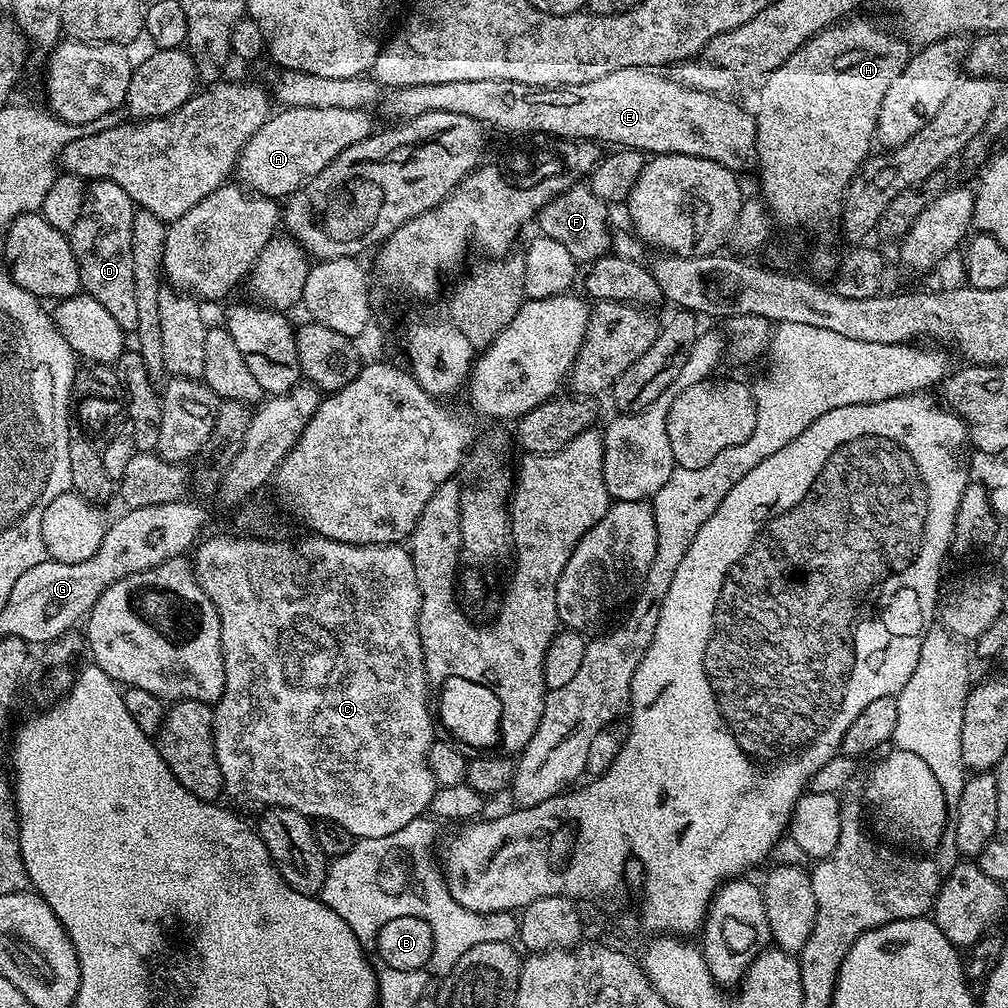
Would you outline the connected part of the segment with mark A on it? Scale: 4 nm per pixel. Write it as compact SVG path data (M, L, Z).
M281 107L273 111L254 138L246 142L236 159L235 175L240 175L239 183L253 193L269 198L287 198L307 180L322 174L322 170L326 170L342 150L373 135L372 114L363 108Z

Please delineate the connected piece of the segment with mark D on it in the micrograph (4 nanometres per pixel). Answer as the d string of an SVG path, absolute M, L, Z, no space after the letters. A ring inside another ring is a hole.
M93 180L84 193L84 205L70 239L78 262L80 286L89 296L98 298L110 310L114 322L125 334L135 333L138 326L138 301L134 295L134 254L132 253L132 199L109 180Z

